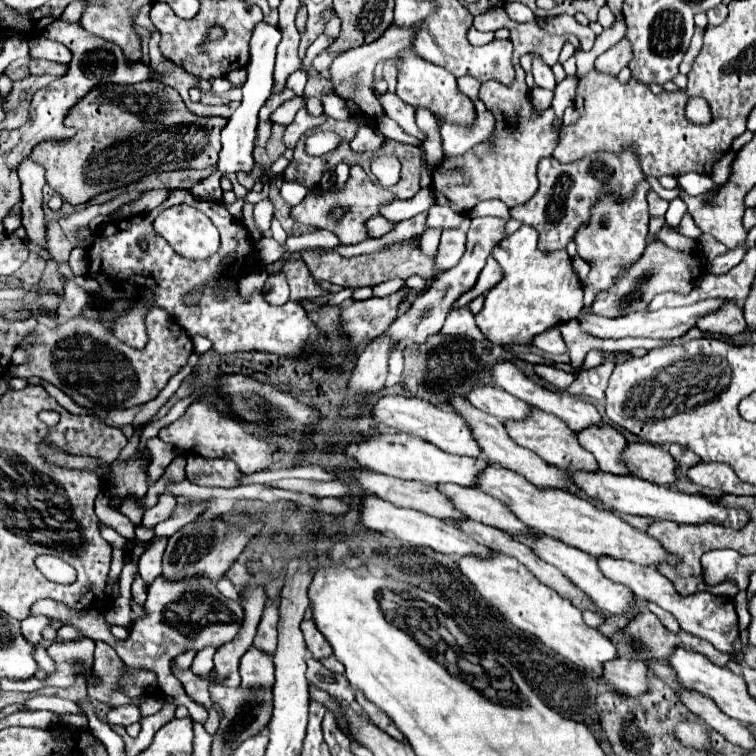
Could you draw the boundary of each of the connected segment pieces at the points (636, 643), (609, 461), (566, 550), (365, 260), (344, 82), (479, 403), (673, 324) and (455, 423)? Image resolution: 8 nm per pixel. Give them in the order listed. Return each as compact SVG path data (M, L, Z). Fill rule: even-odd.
M643 610L641 614L637 614L625 628L617 630L609 640L613 640L613 644L617 644L617 656L629 656L629 660L645 660L645 658L663 660L663 658L669 656L671 650L677 648L677 646L683 646L683 648L701 652L701 654L709 656L709 660L711 660L713 664L717 664L717 666L727 666L727 662L733 658L731 654L715 650L711 644L707 644L705 640L695 638L693 634L687 634L687 632L673 634L673 632L669 632L665 626L661 626L659 618L657 618L653 612L649 612L649 610Z
M601 422L593 428L585 428L585 432L577 432L577 440L597 458L601 470L611 474L629 474L621 462L621 450L627 446L627 440L609 422Z
M543 534L515 536L515 540L521 540L521 544L529 544L529 548L533 548L533 552L537 552L537 556L541 556L541 560L545 560L547 564L553 564L557 570L561 570L577 588L581 588L593 600L593 604L599 610L609 612L609 614L623 614L623 612L629 610L629 604L635 600L635 596L629 588L625 588L623 584L611 582L601 574L595 556L589 556L589 554L585 554L585 552L573 548L573 546L561 544L559 540L553 540L553 538L543 536Z
M403 242L403 244L395 244L389 248L383 248L379 252L373 254L361 254L355 258L343 258L335 252L327 252L327 254L319 254L313 250L303 250L303 260L309 266L309 270L313 272L313 276L317 280L325 280L337 286L351 286L351 288L363 288L363 286L377 286L381 282L393 280L393 278L403 278L407 280L413 274L419 274L421 278L429 278L433 274L433 258L427 258L421 254L419 250L419 242Z
M393 24L389 30L383 32L383 36L367 46L359 46L359 48L353 48L353 50L347 50L343 54L339 54L331 66L329 66L329 88L339 94L343 100L353 100L363 112L369 112L369 116L373 118L379 118L383 114L383 108L379 102L369 102L375 100L375 94L373 94L373 68L377 62L385 62L385 60L397 60L397 56L401 56L401 52L413 48L413 36L417 34L417 26L397 26Z
M475 384L469 390L469 402L475 408L499 420L507 420L507 418L519 420L519 418L525 418L529 412L529 406L523 400L497 388L495 384Z
M707 298L701 300L693 306L683 306L683 308L661 308L661 310L641 310L641 312L631 312L629 316L617 316L617 318L605 318L605 316L595 316L589 312L589 308L583 310L583 314L577 318L579 326L583 332L595 338L677 338L683 336L689 328L695 326L695 320L707 312L713 312L721 306L721 298Z
M381 396L371 412L371 418L377 424L385 424L393 430L401 430L405 434L417 436L429 444L435 444L437 448L449 452L449 454L463 454L463 456L479 456L479 446L469 432L463 418L459 418L455 412L447 412L443 408L437 408L425 400L409 398L409 396Z

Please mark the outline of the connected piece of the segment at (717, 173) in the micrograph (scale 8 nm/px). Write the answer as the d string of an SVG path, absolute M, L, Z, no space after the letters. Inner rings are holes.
M727 152L715 166L713 166L713 172L711 172L711 180L713 182L717 182L717 184L725 184L725 178L727 178L727 168L731 166L731 162L733 162L733 158L735 158L735 152Z

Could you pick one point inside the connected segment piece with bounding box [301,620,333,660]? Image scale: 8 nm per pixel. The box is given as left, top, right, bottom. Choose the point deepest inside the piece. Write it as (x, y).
(316, 643)

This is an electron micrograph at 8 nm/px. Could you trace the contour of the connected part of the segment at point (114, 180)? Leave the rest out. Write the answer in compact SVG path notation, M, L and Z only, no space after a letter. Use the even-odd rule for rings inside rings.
M145 80L139 84L105 84L93 88L85 98L81 98L65 118L67 126L73 126L77 134L67 142L43 142L31 152L31 160L37 160L45 168L47 184L61 194L69 204L85 204L99 192L129 186L149 174L161 174L169 170L205 170L217 164L221 140L219 132L225 126L223 116L197 116L193 114L171 86Z

